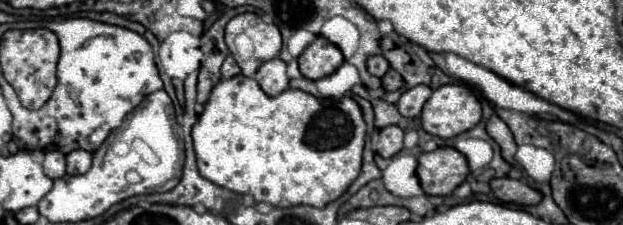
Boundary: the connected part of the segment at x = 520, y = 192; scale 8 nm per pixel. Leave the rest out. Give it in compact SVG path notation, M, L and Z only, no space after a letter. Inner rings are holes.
M511 177L493 179L491 189L499 201L515 203L515 205L537 205L543 197L537 189L529 187L525 181L511 179Z

